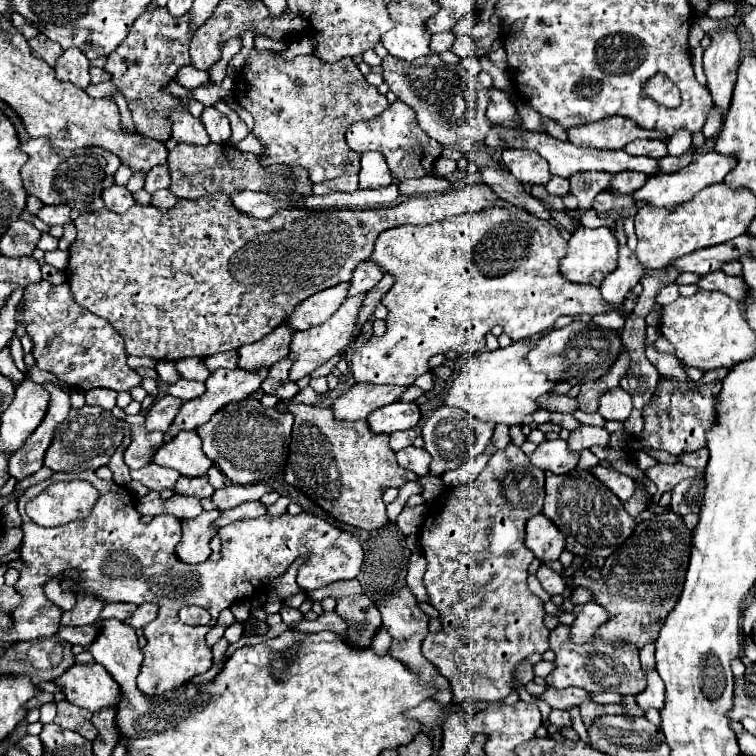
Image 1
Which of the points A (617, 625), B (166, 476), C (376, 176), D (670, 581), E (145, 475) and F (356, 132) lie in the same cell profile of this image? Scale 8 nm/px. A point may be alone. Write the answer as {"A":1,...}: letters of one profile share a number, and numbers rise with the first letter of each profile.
{"A":1,"B":2,"C":3,"D":1,"E":2,"F":4}

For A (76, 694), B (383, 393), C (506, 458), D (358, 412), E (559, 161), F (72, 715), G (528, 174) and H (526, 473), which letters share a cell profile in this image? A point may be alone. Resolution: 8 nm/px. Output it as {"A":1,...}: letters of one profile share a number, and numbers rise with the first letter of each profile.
{"A":1,"B":2,"C":3,"D":2,"E":4,"F":5,"G":6,"H":3}

